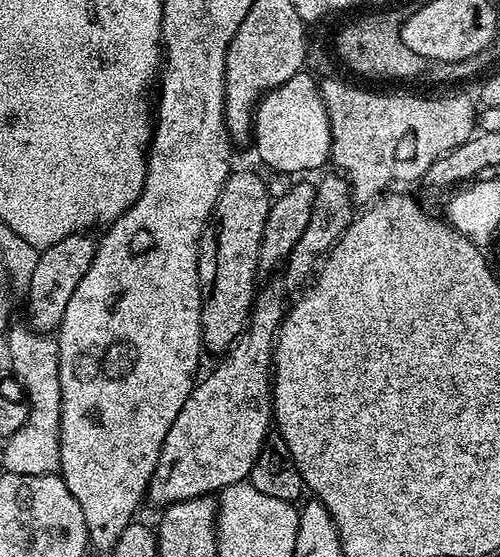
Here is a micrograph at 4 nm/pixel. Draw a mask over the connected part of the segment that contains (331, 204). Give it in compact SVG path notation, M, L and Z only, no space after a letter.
M334 174L325 176L315 184L315 206L311 206L311 219L307 222L307 230L303 230L303 238L295 242L295 250L291 250L289 259L283 265L283 279L286 289L301 290L312 281L320 263L325 259L334 244L344 232L355 215L353 192L345 176Z

